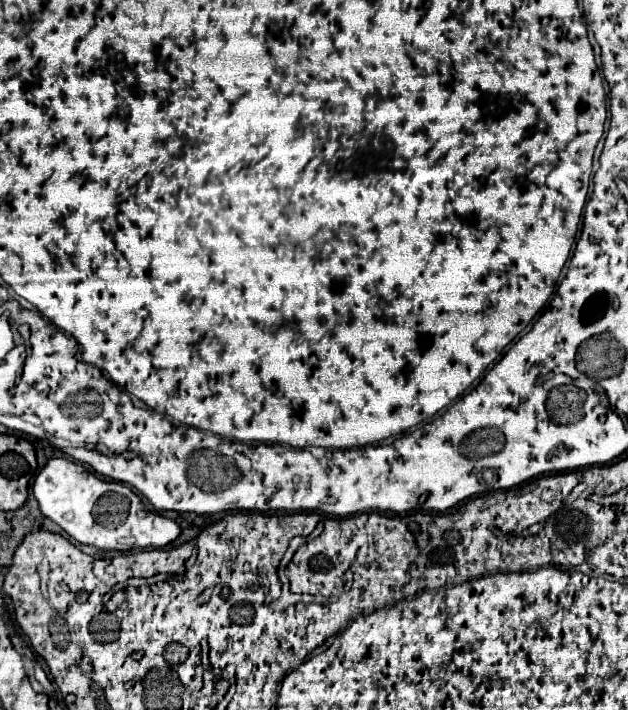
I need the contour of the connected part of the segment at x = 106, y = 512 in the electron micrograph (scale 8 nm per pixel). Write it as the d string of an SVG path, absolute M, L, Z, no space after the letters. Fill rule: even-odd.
M51 458L41 468L33 482L33 494L43 516L59 524L77 542L97 546L99 550L127 552L131 548L163 548L181 532L175 520L147 510L127 484L103 480L83 464L67 458Z

